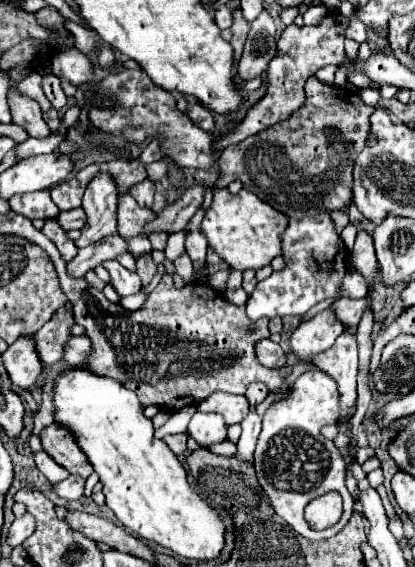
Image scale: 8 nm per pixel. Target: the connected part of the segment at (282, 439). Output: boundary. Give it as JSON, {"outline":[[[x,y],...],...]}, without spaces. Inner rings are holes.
{"outline":[[[317,367],[309,373],[305,371],[301,377],[297,377],[287,397],[273,401],[263,415],[263,431],[255,449],[253,465],[259,477],[259,485],[269,495],[271,505],[299,535],[313,541],[337,535],[347,525],[355,505],[345,485],[345,459],[337,445],[321,435],[321,427],[335,425],[339,421],[339,415],[341,403],[337,381]],[[301,431],[309,437],[301,437]],[[333,489],[343,495],[343,517],[335,525],[327,527],[327,531],[317,531],[305,521],[303,509],[311,499]]]}

